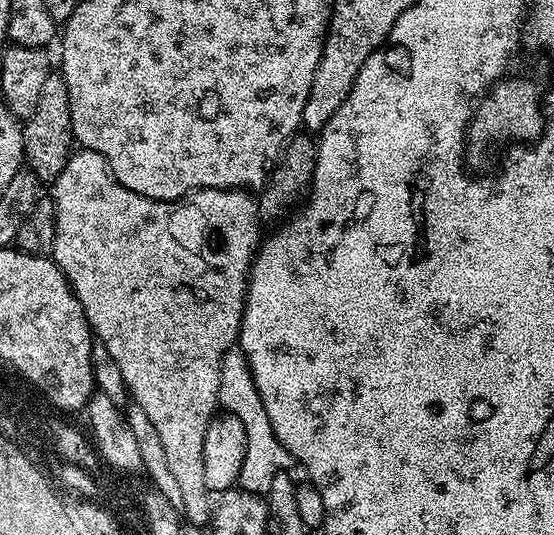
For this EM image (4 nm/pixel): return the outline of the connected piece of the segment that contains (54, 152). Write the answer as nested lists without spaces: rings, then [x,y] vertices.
[[[50,71],[47,82],[43,82],[39,106],[35,106],[35,114],[31,114],[23,124],[23,146],[24,163],[45,186],[52,185],[53,181],[59,178],[59,174],[63,174],[63,166],[67,166],[75,151],[71,126],[71,98],[67,94],[67,82],[61,77],[60,71]]]

